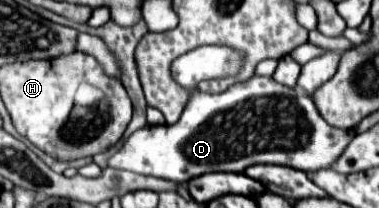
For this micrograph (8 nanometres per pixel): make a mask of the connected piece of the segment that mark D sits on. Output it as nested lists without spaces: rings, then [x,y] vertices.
[[[175,62],[171,66],[171,74],[175,82],[191,94],[179,122],[175,122],[173,126],[163,124],[163,126],[145,126],[137,130],[107,160],[107,166],[117,170],[131,170],[143,176],[165,178],[173,182],[189,182],[191,178],[197,178],[207,172],[245,172],[245,168],[253,164],[279,164],[303,172],[315,172],[331,166],[355,136],[353,130],[339,130],[329,126],[323,120],[323,116],[315,110],[315,104],[307,94],[295,88],[287,88],[275,82],[271,76],[251,78],[249,82],[231,86],[223,94],[205,94],[197,88],[199,82],[197,76],[193,76],[195,72],[189,72],[189,64]]]

